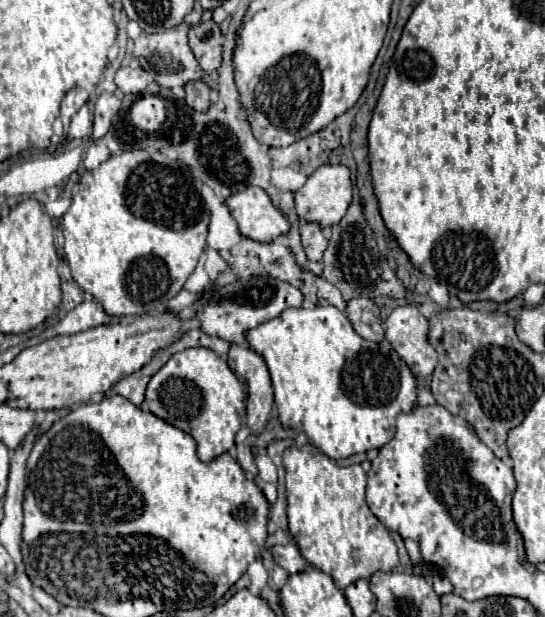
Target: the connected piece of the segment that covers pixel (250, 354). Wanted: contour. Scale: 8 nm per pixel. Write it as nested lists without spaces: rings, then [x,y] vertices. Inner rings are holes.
[[[231,345],[229,367],[247,385],[247,425],[261,433],[273,409],[273,385],[265,359],[249,345]]]

